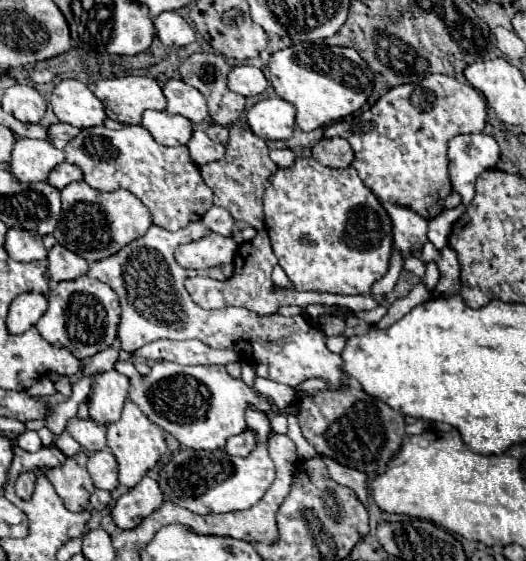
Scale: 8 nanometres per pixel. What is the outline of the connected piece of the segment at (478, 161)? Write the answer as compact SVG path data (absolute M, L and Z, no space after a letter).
M479 133L479 135L457 135L455 139L451 139L449 143L449 175L451 175L451 185L453 189L463 197L463 203L467 207L467 203L471 203L473 195L475 195L475 181L477 177L487 171L487 169L495 169L499 161L499 145L493 137Z

